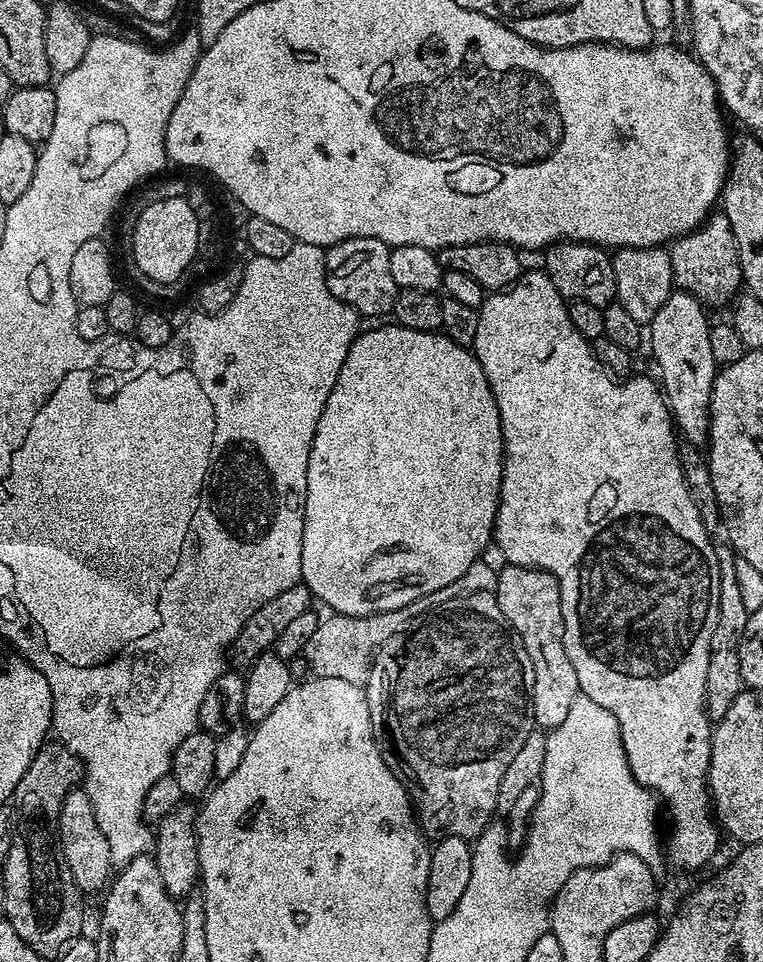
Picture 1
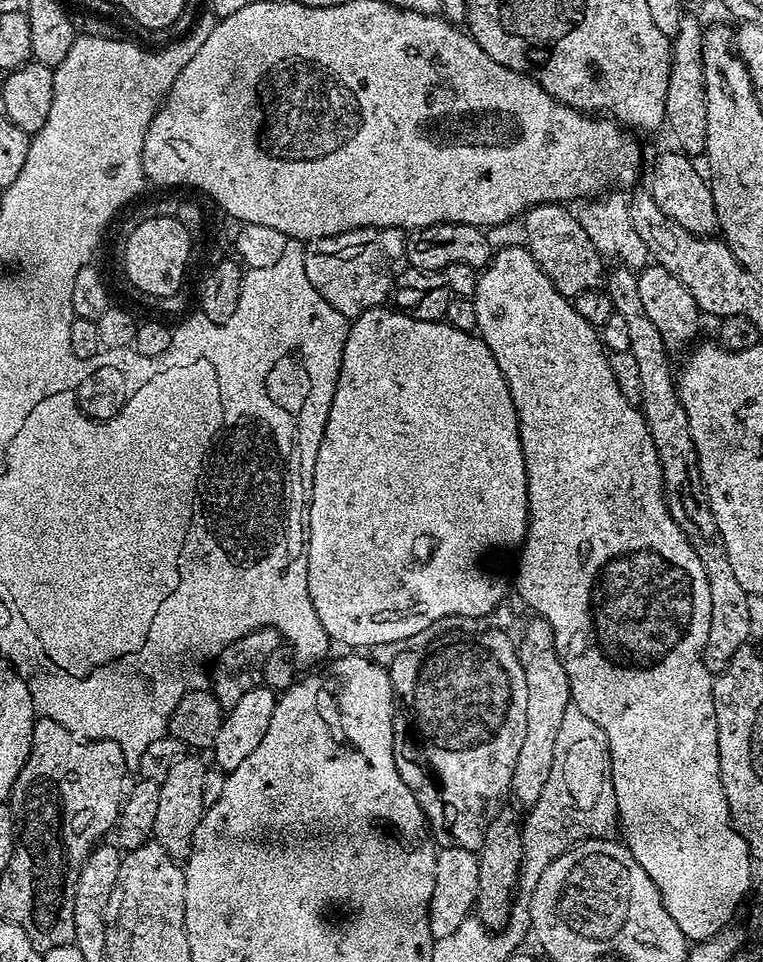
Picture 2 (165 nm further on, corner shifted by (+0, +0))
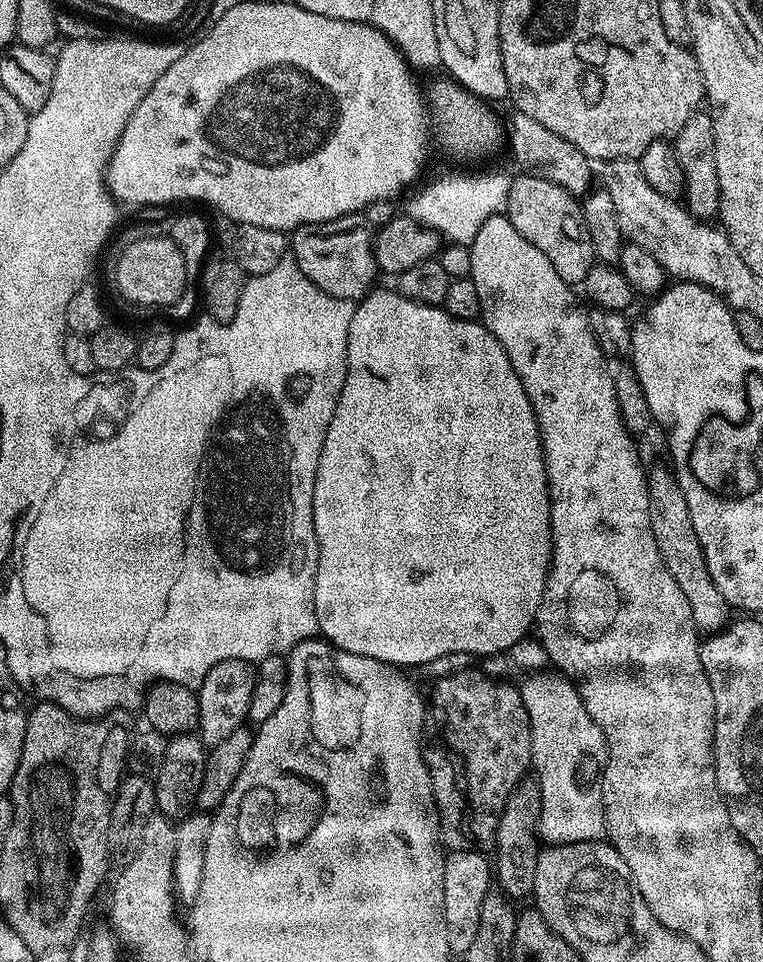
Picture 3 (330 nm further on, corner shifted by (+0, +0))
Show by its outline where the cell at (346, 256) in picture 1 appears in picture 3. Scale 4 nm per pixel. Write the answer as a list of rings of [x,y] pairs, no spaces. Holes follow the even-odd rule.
[[[360,214],[340,216],[337,220],[327,220],[321,224],[303,224],[291,233],[290,256],[298,270],[314,282],[314,286],[339,300],[363,300],[378,277],[374,232]]]

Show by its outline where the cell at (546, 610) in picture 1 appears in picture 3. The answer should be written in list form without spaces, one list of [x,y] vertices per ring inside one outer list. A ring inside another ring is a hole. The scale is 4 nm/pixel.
[[[525,778],[510,794],[506,806],[500,812],[500,821],[496,827],[496,860],[494,856],[494,876],[499,889],[508,898],[512,896],[528,896],[532,891],[534,870],[538,866],[538,858],[542,851],[540,831],[540,815],[542,814],[542,790],[536,778]]]

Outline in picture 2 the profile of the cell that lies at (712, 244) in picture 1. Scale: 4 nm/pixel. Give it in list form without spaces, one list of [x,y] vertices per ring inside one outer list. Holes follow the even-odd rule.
[[[679,151],[664,152],[656,160],[652,168],[652,188],[650,195],[654,202],[682,230],[690,230],[695,236],[712,236],[720,227],[718,210],[714,206],[712,186],[708,183],[705,173],[695,168],[693,157]]]

